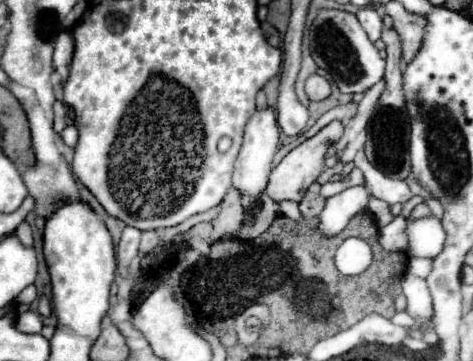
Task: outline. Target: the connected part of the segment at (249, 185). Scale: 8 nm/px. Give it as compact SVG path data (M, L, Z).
M265 107L265 109L257 109L247 125L245 125L245 133L243 133L243 145L239 151L239 157L235 161L235 173L233 173L233 187L237 187L241 191L241 195L249 195L251 201L257 201L261 197L261 193L267 187L267 177L271 173L272 164L275 164L275 155L277 155L277 147L279 147L279 139L281 139L281 130L277 125L277 115L275 109Z

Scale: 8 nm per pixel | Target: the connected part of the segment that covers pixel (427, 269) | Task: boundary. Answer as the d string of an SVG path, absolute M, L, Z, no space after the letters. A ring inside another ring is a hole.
M409 259L409 263L407 263L407 271L421 279L425 279L431 273L431 269L433 269L431 259Z

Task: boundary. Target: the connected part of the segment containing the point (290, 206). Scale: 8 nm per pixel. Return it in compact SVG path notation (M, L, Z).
M281 201L279 207L281 207L283 215L287 215L287 217L291 217L295 221L301 221L301 213L299 213L299 207L297 207L295 201Z

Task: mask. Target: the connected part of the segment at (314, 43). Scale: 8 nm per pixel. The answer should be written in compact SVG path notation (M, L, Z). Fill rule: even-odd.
M319 9L317 17L309 27L309 47L317 67L329 71L343 93L367 91L385 73L385 61L381 59L377 47L365 35L355 13L341 9Z

